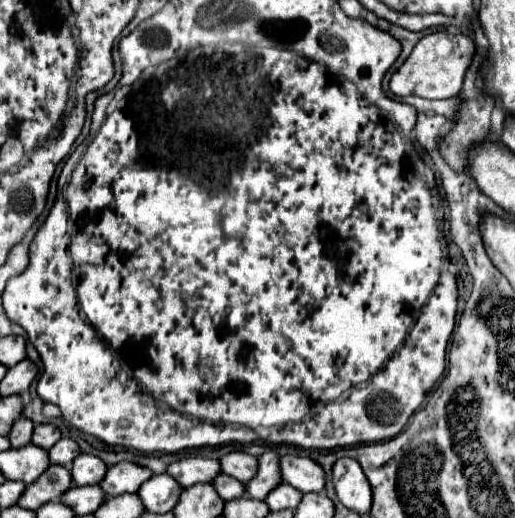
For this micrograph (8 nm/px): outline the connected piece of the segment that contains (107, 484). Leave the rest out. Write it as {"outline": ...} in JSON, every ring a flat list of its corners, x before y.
{"outline":[[119,462,111,466,99,484,109,496,125,494,125,492,137,492,143,482,147,482,153,476,149,468,137,466,133,462]]}

